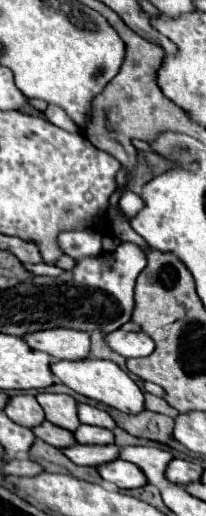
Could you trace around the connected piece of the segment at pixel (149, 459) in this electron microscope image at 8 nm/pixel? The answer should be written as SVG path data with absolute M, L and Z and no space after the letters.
M123 447L119 451L119 459L137 465L147 477L147 483L159 489L167 485L167 481L163 479L163 467L167 467L167 463L173 459L169 451L157 447Z

